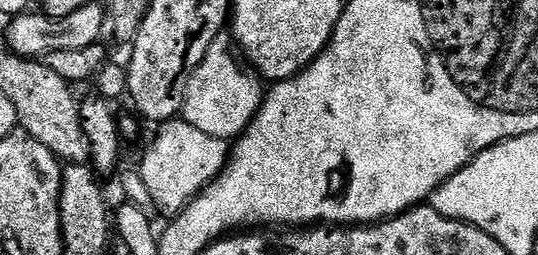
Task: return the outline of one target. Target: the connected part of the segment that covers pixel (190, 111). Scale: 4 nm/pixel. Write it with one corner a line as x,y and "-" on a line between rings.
219,38
212,42
212,46
208,46
204,62
188,82
180,116
196,126
196,130
204,130
204,134
212,134
212,138
230,142
241,136
245,128
254,121
254,115
262,104
264,84
253,71
245,67
242,69
238,65
239,57
230,53
232,44
229,39
226,40

